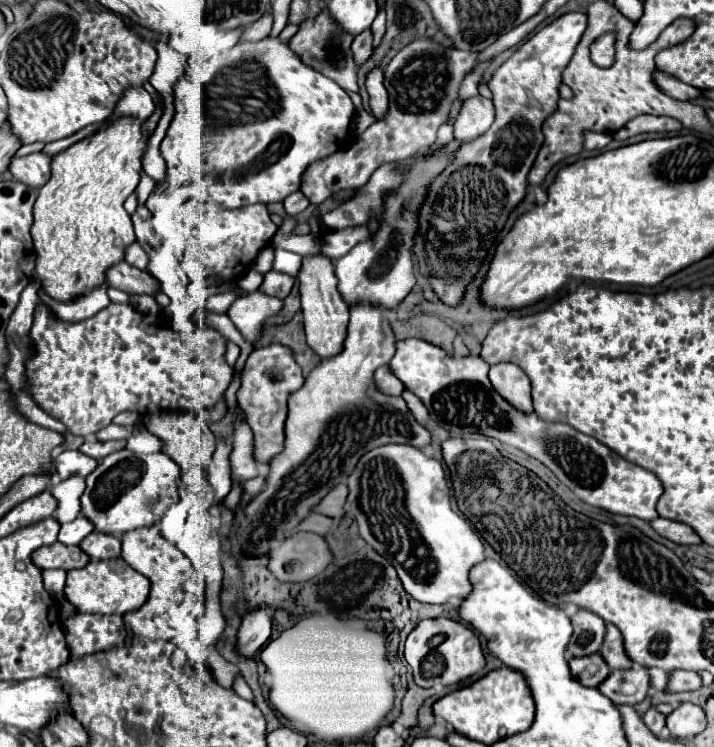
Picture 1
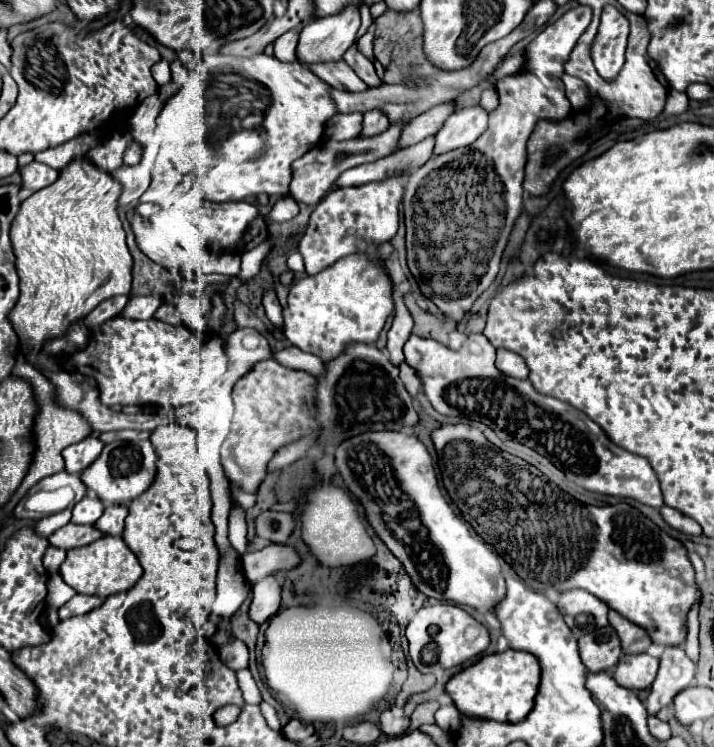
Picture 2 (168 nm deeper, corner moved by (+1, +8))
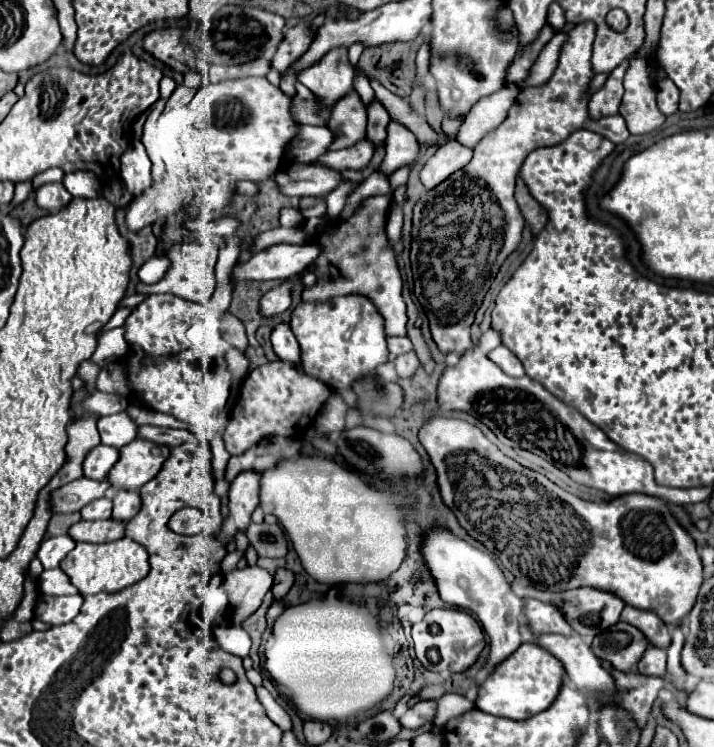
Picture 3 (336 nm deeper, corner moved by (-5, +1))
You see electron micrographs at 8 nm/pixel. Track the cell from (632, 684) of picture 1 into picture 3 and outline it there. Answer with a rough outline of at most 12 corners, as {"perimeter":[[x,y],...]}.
{"perimeter":[[648,647],[636,669],[644,675],[666,675],[666,649]]}

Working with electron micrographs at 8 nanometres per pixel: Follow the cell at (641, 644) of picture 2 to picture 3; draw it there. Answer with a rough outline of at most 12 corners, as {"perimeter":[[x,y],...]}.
{"perimeter":[[626,605],[622,621],[638,627],[654,647],[670,645],[670,631],[652,611]]}

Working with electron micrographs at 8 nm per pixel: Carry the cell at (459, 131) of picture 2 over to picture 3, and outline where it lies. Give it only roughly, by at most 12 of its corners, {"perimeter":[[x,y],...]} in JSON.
{"perimeter":[[446,141],[422,167],[426,191],[472,159],[472,149]]}

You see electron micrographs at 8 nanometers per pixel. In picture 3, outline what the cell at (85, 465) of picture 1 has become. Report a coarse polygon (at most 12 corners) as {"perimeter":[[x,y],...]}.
{"perimeter":[[108,445],[92,449],[84,461],[84,475],[106,479],[120,451]]}

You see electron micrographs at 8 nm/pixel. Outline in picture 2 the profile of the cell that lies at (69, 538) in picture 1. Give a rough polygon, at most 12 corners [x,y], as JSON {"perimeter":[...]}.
{"perimeter":[[84,496],[72,508],[74,524],[94,524],[104,512],[96,496]]}

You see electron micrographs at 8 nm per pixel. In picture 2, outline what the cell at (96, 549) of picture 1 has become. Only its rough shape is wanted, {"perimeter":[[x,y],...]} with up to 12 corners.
{"perimeter":[[106,506],[94,528],[104,536],[120,536],[126,506]]}

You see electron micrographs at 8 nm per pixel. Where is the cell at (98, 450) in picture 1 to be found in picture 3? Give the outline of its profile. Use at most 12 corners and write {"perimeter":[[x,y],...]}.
{"perimeter":[[140,427],[138,437],[162,445],[182,445],[194,435],[182,429]]}

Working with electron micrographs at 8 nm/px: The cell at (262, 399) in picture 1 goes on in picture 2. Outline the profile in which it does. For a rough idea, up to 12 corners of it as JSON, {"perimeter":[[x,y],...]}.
{"perimeter":[[256,362],[232,392],[228,480],[254,494],[268,460],[316,430],[312,374]]}

